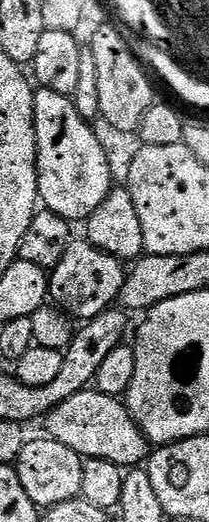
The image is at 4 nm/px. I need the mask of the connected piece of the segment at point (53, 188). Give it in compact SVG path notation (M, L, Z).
M39 87L35 92L33 113L42 206L68 221L86 221L93 213L97 213L97 205L101 205L101 201L105 201L113 189L104 143L98 140L94 126L81 117L70 95L53 93L53 89Z

